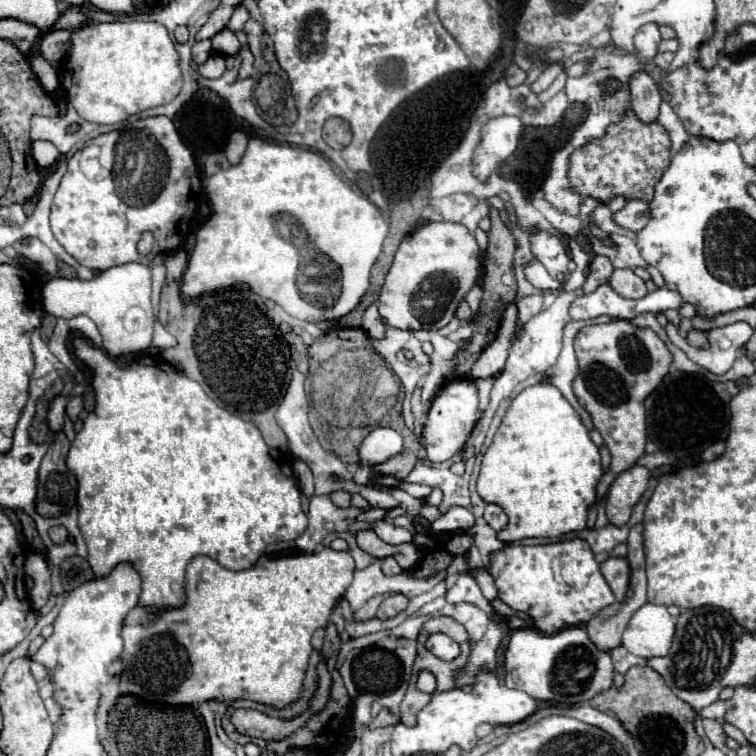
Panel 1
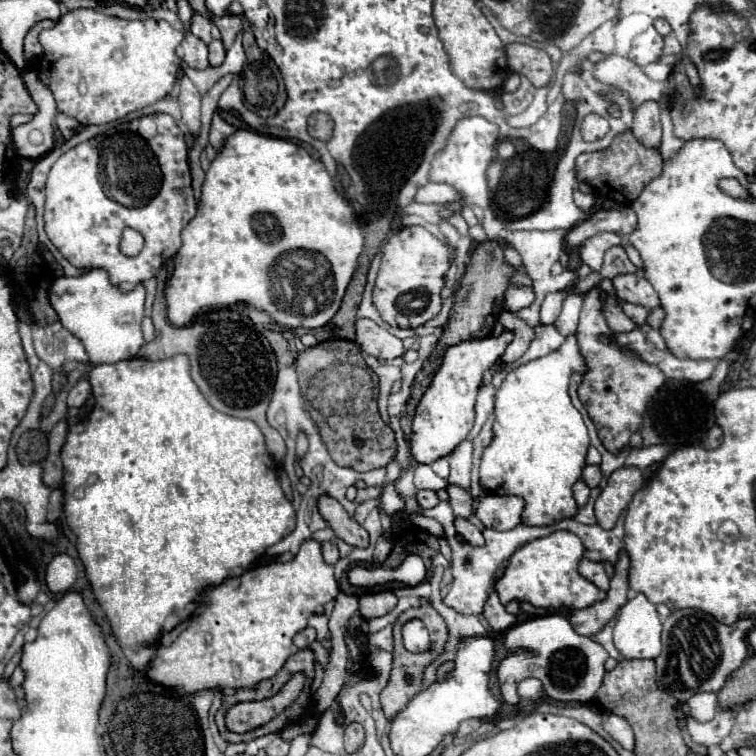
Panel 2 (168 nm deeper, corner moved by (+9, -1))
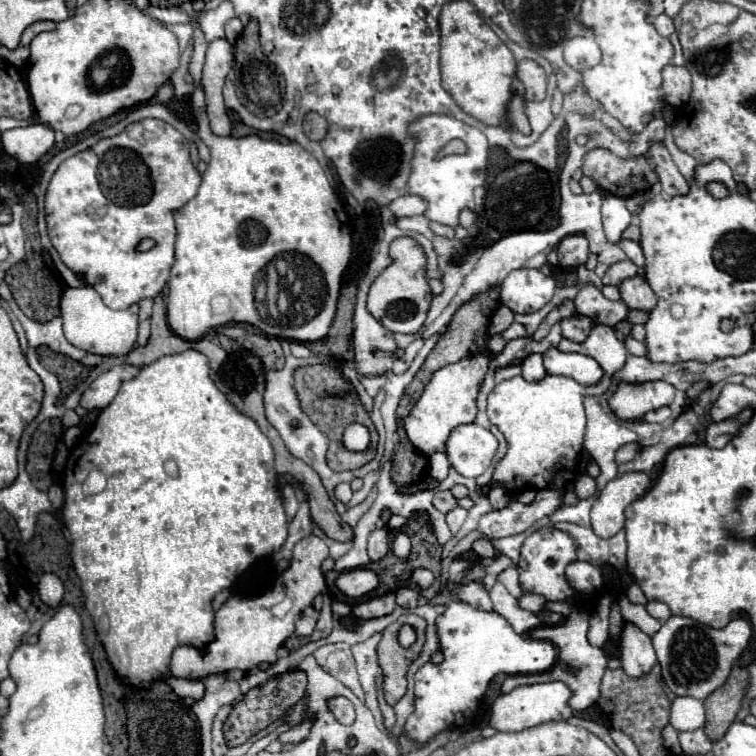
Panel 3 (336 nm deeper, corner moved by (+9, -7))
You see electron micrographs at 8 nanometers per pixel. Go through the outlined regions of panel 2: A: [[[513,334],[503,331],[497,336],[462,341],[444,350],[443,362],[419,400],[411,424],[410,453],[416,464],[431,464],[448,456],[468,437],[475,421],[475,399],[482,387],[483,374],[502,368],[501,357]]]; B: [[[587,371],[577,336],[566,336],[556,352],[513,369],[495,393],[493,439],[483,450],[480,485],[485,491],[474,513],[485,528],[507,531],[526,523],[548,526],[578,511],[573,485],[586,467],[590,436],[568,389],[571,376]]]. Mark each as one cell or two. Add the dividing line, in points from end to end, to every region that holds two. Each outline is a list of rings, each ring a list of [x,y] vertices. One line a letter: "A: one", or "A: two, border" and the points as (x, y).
A: one
B: two, border (485, 494), (491, 492), (519, 495), (525, 501), (521, 514), (522, 521)

